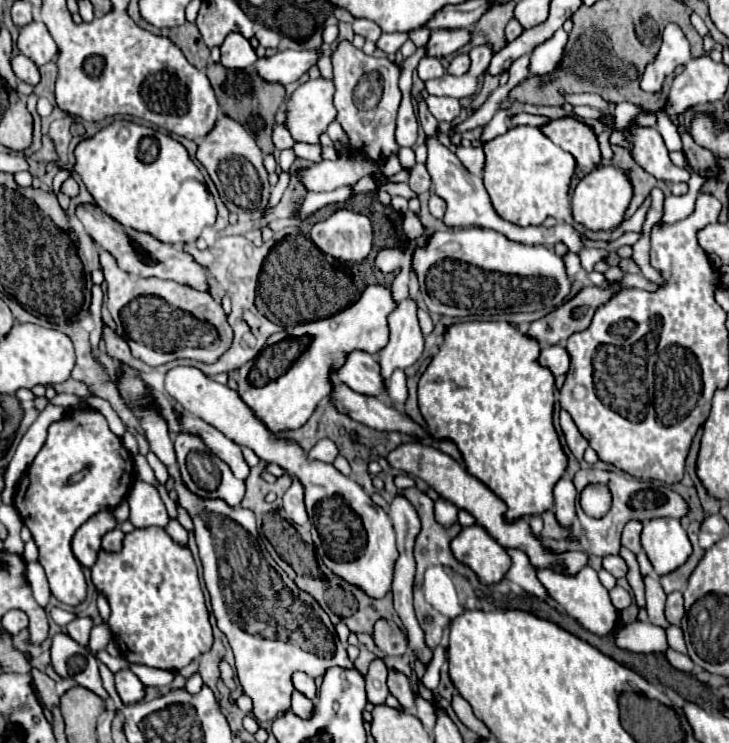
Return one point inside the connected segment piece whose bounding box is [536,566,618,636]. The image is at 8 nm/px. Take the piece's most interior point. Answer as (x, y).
(584, 598)

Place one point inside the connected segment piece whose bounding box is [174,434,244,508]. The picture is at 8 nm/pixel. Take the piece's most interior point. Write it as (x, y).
(204, 474)

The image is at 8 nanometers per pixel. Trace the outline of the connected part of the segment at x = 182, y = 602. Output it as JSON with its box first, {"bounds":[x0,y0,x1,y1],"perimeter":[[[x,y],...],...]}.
{"bounds":[92,528,212,670],"perimeter":[[[164,528],[134,530],[124,536],[124,546],[118,554],[100,552],[92,568],[92,580],[96,588],[104,592],[104,596],[108,598],[112,610],[108,626],[112,630],[120,654],[128,662],[160,670],[182,670],[194,658],[210,650],[212,628],[208,622],[208,610],[204,604],[204,594],[200,588],[194,556],[188,546],[176,544]]]}

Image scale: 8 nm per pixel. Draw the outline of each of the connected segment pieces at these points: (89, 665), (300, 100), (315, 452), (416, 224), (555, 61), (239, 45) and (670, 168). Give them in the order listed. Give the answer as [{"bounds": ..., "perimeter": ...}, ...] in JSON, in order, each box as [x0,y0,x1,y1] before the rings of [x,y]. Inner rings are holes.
[{"bounds":[50,632,108,700],"perimeter":[[[60,632],[52,638],[50,658],[50,664],[58,676],[74,678],[78,686],[84,686],[108,700],[108,692],[104,690],[98,674],[98,660],[90,652],[90,648],[80,646],[68,634]]]},{"bounds":[286,80,336,144],"perimeter":[[[308,80],[298,86],[286,100],[286,122],[296,142],[318,144],[320,134],[326,132],[328,124],[336,120],[336,108],[332,104],[334,82],[332,80]]]},{"bounds":[308,438,339,462],"perimeter":[[[322,438],[322,440],[308,452],[310,458],[314,458],[314,460],[322,460],[322,462],[332,462],[338,454],[339,451],[338,448],[336,448],[336,444],[330,442],[328,438]]]},{"bounds":[403,211,424,240],"perimeter":[[[411,211],[404,214],[403,230],[409,240],[417,238],[424,232],[420,219]]]},{"bounds":[528,28,568,78],"perimeter":[[[560,28],[554,32],[552,38],[538,44],[530,54],[530,64],[528,64],[530,76],[544,78],[544,76],[552,74],[564,56],[566,42],[568,42],[568,34]]]},{"bounds":[220,34,258,70],"perimeter":[[[228,34],[220,50],[222,50],[222,64],[232,70],[244,70],[258,60],[254,48],[242,34]]]},{"bounds":[626,124,690,182],"perimeter":[[[628,124],[626,130],[630,134],[630,144],[632,144],[630,154],[634,162],[642,166],[648,174],[652,174],[656,180],[666,180],[666,182],[682,182],[690,178],[688,170],[676,168],[670,162],[670,152],[656,128]]]}]

